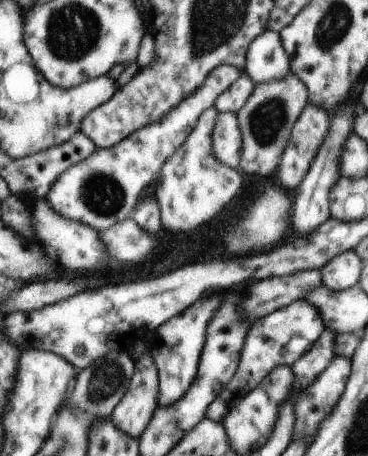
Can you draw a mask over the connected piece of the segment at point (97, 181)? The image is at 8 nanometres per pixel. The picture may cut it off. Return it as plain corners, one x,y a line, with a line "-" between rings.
235,66
216,67
206,77
203,86
162,118
138,129
117,145
96,149
89,157
65,170
45,197
52,209
67,220
80,221
98,232
108,230
127,218
133,220
143,188
157,181
161,166
185,143
201,112
212,109
217,96
229,89
242,74

